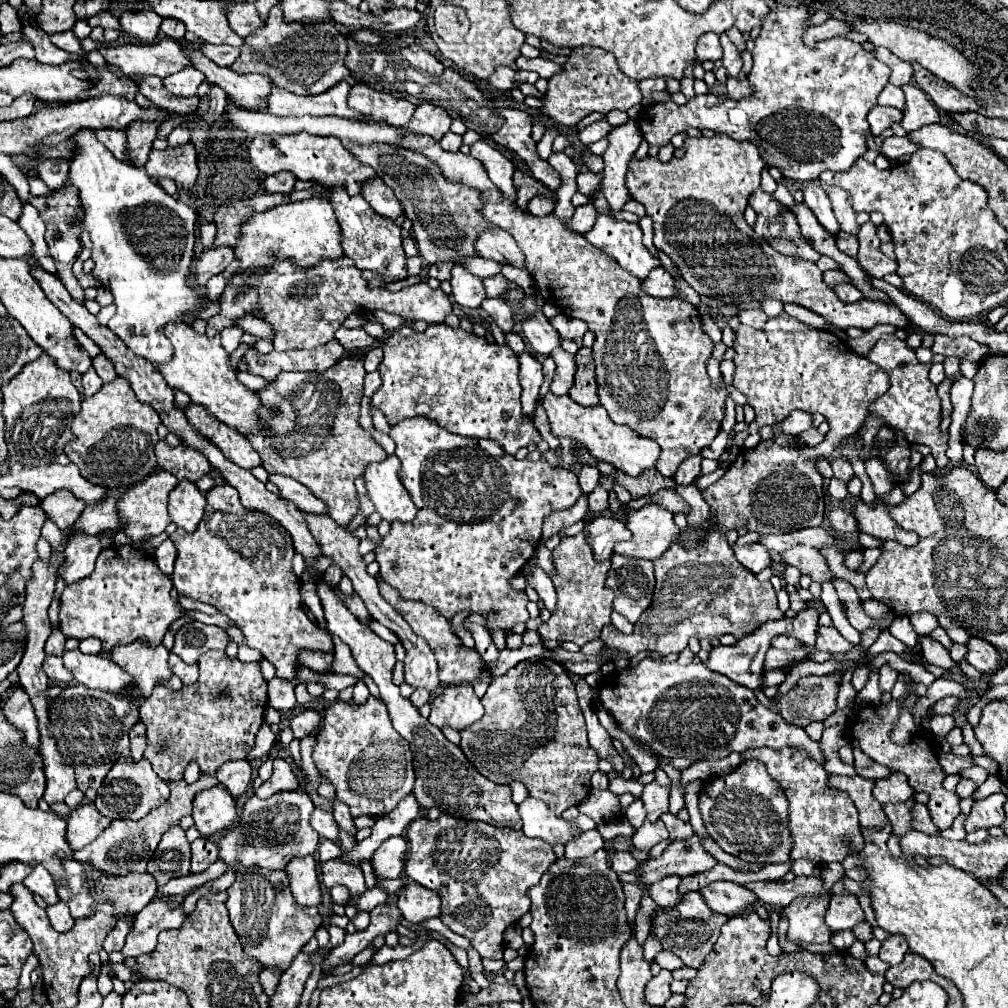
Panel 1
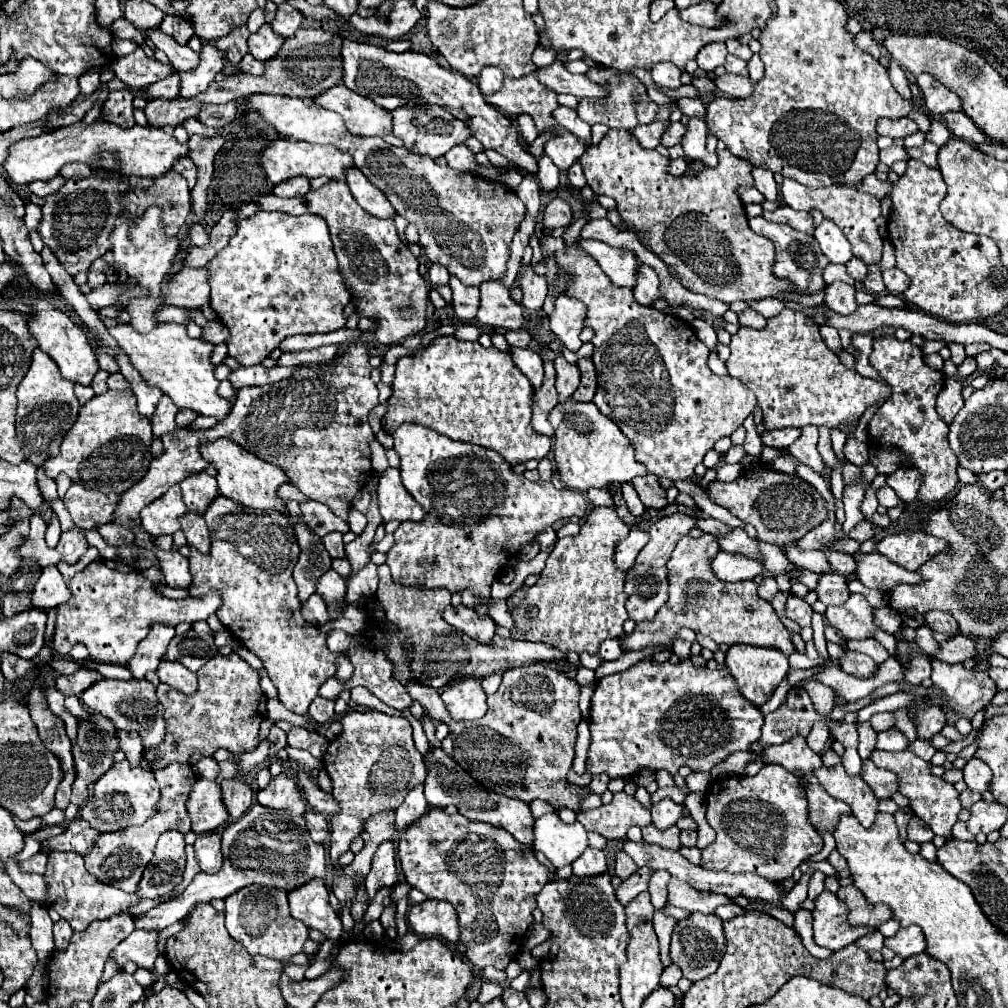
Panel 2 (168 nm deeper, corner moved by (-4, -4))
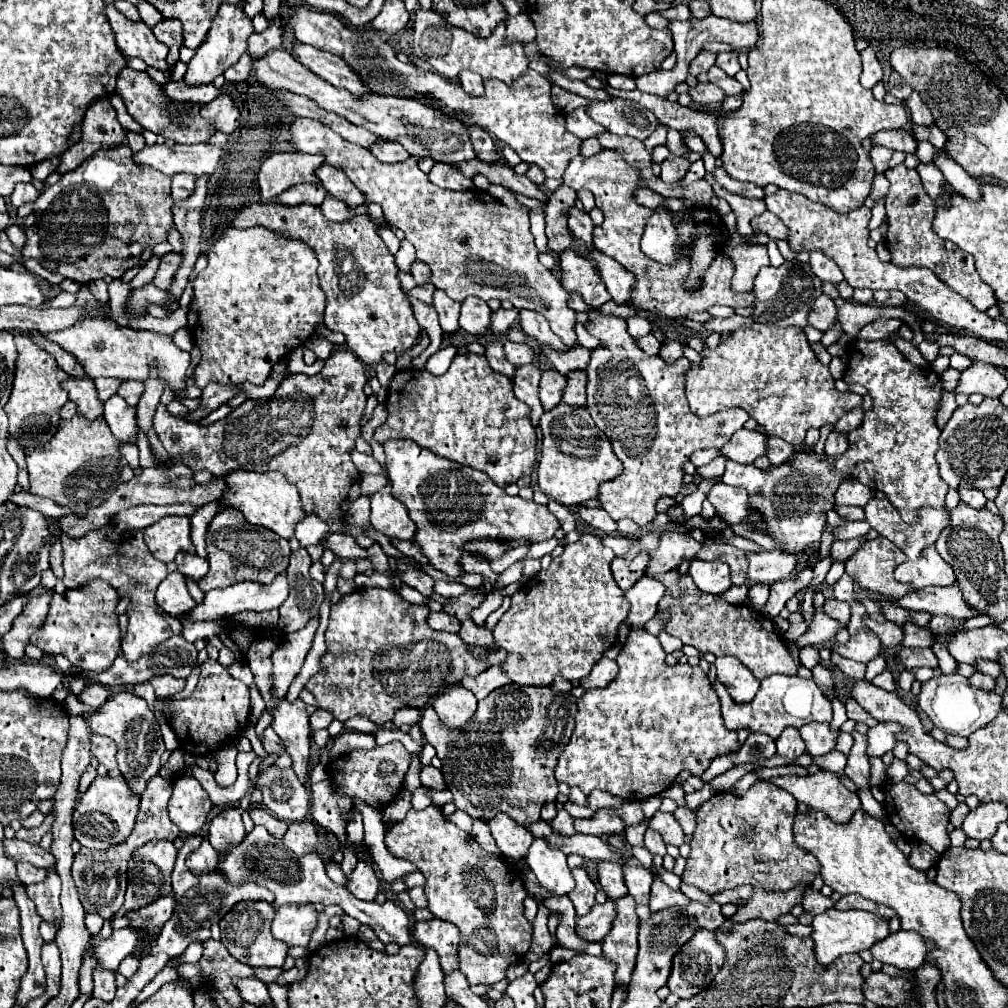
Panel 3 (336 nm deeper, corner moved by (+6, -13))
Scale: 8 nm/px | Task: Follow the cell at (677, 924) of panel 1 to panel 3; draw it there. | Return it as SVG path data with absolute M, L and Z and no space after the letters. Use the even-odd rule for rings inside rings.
M700 929L694 935L694 939L688 941L686 945L682 945L680 951L676 953L672 973L670 973L670 979L668 979L668 989L672 993L676 993L678 997L686 997L686 999L694 997L712 983L712 979L716 977L716 973L720 971L722 965L724 965L724 947L718 945L712 931Z

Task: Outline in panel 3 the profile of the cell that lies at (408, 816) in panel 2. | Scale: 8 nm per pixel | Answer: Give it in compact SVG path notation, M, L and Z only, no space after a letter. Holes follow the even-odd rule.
M422 785L422 787L418 787L418 789L414 791L414 795L412 795L412 807L414 807L414 809L426 809L428 805L432 805L432 799L430 799L430 795L428 795L428 789Z

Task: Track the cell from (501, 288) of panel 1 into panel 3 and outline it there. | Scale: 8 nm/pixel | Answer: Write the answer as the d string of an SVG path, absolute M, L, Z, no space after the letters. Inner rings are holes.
M468 297L462 301L462 311L460 311L460 329L472 335L486 335L488 333L488 323L490 323L490 307L476 299Z

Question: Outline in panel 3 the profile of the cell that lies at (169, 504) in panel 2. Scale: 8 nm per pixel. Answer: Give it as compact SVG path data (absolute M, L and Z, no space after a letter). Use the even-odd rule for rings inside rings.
M166 517L162 521L164 529L154 529L146 527L144 529L144 541L150 549L152 555L162 557L160 561L170 563L174 561L176 553L186 551L186 553L196 553L194 545L190 541L190 521L188 517ZM152 529L152 533L150 533Z

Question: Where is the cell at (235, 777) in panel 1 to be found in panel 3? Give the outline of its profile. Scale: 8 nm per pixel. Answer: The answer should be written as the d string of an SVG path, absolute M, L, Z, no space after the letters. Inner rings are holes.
M228 807L218 817L214 817L208 825L208 841L214 845L218 855L224 855L228 847L238 845L246 837L240 811L236 807Z

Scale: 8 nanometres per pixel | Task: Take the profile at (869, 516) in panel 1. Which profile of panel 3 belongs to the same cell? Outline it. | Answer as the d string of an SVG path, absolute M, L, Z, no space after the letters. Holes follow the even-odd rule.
M926 547L916 561L906 561L896 567L894 579L914 587L948 587L956 581L950 563L946 563L936 547Z

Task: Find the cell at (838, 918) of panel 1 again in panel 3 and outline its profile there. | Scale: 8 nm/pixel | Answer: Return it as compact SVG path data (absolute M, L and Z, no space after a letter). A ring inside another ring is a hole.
M846 895L846 897L842 897L840 901L836 901L836 909L840 909L840 911L860 909L874 912L877 909L877 904L864 899L864 897L860 897L860 895Z

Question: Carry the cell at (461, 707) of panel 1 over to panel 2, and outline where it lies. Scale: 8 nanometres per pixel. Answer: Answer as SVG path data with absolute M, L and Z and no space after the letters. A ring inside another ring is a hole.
M464 678L442 692L442 700L452 720L476 720L486 714L486 694L478 680Z

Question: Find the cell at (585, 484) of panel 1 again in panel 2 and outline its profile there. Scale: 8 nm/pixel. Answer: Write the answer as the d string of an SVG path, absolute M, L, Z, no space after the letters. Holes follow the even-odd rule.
M590 488L590 492L586 492L586 496L590 498L590 502L594 506L612 506L612 496L608 494L608 490L600 490L600 488Z

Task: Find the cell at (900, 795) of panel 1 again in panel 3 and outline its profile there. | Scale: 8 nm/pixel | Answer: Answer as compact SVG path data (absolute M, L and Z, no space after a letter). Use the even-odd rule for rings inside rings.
M854 731L852 737L854 737L854 745L848 755L848 765L846 765L844 773L860 789L860 787L868 785L868 781L870 781L870 759L866 755L866 735L860 735L858 731Z

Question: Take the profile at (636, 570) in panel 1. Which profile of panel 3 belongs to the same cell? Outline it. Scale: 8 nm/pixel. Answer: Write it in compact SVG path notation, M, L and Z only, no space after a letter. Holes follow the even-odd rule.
M644 575L630 591L624 593L624 597L630 603L630 613L628 613L628 625L632 627L642 627L648 619L652 619L658 611L660 599L666 595L666 587L658 583L656 579Z

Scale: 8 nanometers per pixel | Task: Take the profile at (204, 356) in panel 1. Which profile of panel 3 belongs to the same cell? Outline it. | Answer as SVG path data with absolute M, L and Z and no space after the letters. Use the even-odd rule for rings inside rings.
M84 317L84 321L76 321L76 325L44 335L48 341L58 343L64 351L76 357L76 361L84 367L84 371L96 377L118 377L118 379L136 379L146 381L150 373L150 363L156 365L158 375L166 379L170 389L186 387L186 369L190 365L190 353L178 349L172 343L172 337L152 333L152 331L134 331L128 327L116 325L112 319L100 317Z

